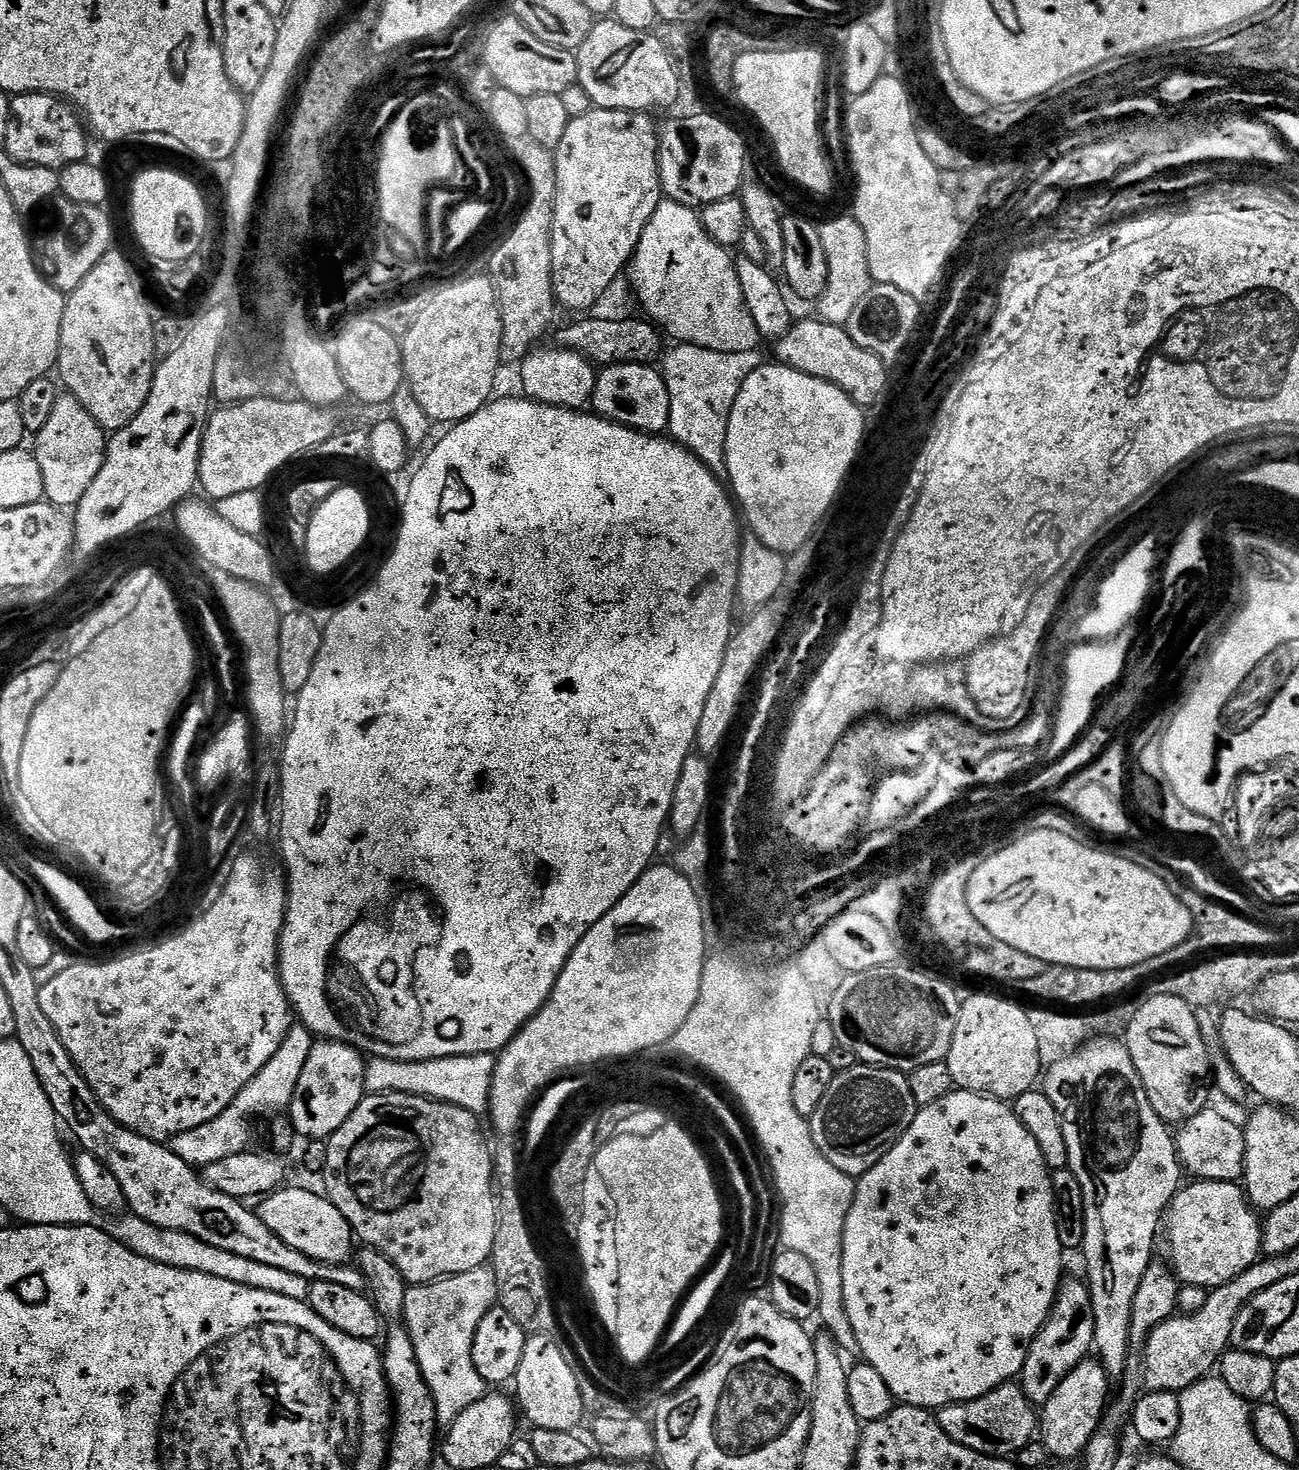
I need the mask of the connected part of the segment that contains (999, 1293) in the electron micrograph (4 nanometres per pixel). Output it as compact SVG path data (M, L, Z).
M954 1090L942 1102L917 1111L910 1130L889 1150L886 1158L878 1162L864 1176L859 1177L854 1202L846 1218L842 1238L842 1294L846 1294L846 1314L854 1326L855 1347L860 1348L863 1359L882 1378L900 1404L915 1408L939 1410L947 1404L966 1402L990 1394L998 1386L1015 1381L1024 1369L1028 1348L1052 1315L1064 1272L1066 1250L1058 1242L1056 1225L1056 1199L1052 1193L1052 1172L1038 1150L1038 1142L1030 1138L1030 1130L1022 1126L1015 1111L1005 1101L978 1092Z

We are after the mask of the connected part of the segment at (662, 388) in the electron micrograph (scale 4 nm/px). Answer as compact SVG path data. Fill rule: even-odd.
M609 364L596 374L591 411L627 428L649 434L668 432L670 390L666 390L664 373L652 364Z

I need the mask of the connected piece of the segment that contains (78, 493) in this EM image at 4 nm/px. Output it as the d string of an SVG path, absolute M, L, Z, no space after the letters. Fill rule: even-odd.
M62 394L46 426L35 433L34 440L38 467L42 470L44 500L55 508L75 509L104 465L104 456L108 452L105 429L76 401L75 396Z

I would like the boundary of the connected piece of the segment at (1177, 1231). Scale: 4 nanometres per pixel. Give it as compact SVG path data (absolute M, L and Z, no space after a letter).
M1196 1180L1189 1188L1188 1185L1181 1187L1168 1206L1166 1232L1167 1228L1168 1252L1172 1255L1170 1267L1175 1272L1177 1280L1184 1286L1198 1286L1209 1290L1226 1286L1226 1282L1234 1282L1238 1274L1250 1270L1250 1266L1262 1256L1260 1250L1262 1220L1239 1183Z

